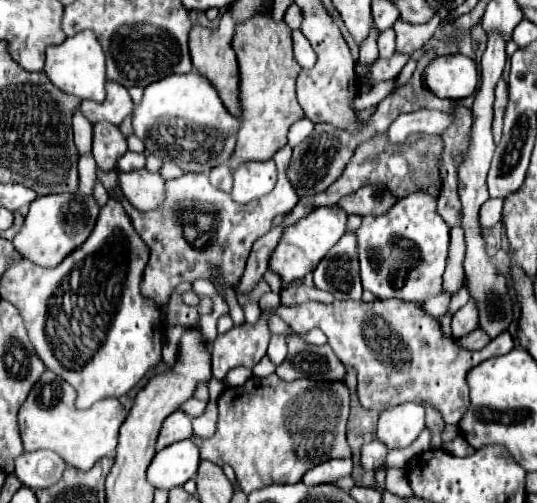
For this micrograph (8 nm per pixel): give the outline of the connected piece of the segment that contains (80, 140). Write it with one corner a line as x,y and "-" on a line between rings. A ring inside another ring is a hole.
76,108
74,118
72,118
72,128
74,128
74,142
80,154
90,152
92,148
92,122

